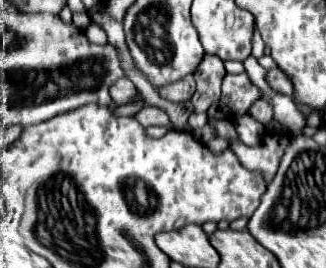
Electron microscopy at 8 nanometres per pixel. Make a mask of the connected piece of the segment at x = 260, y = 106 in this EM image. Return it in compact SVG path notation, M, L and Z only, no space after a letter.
M257 100L249 109L248 114L262 124L273 120L272 106L264 100Z

